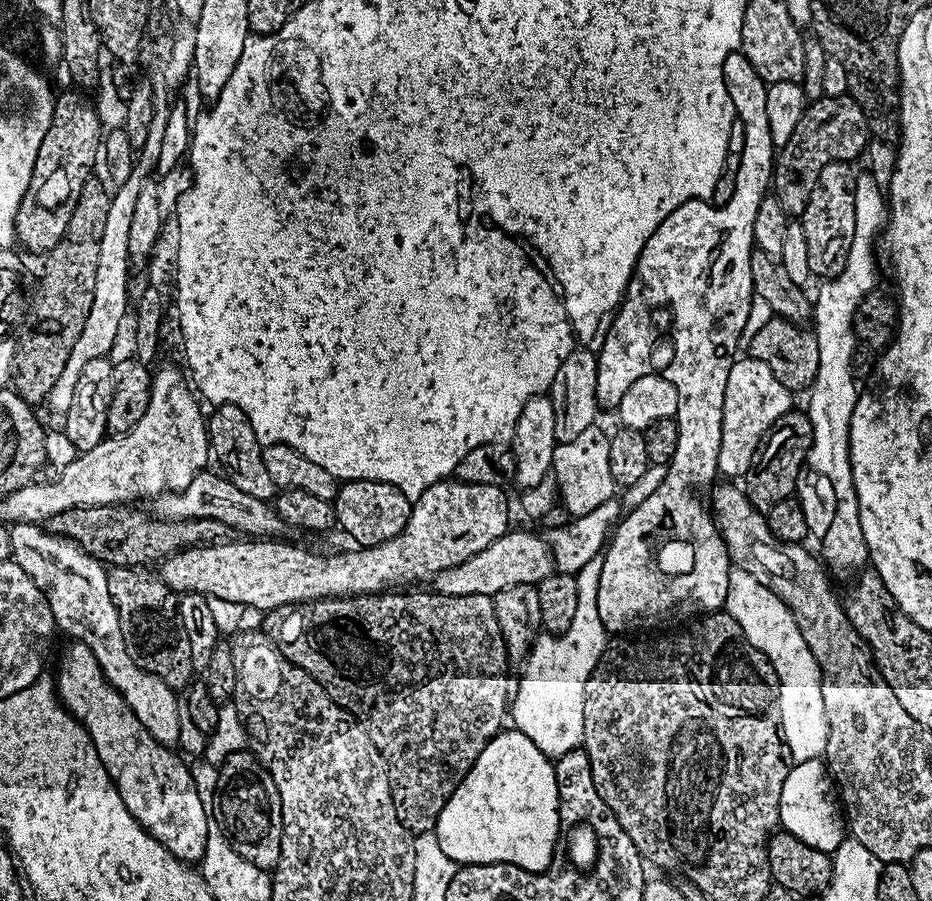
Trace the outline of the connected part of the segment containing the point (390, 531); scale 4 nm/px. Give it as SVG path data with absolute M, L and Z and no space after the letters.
M346 480L337 487L334 507L336 509L337 525L355 543L361 548L372 548L376 544L386 542L390 538L397 536L406 526L406 522L410 518L410 510L413 501L406 498L406 494L402 494L402 490L398 490L394 486L390 486L386 482L378 482L377 480Z

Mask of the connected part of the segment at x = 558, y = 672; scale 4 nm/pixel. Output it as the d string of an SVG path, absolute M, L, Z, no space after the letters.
M597 558L591 560L576 576L578 582L578 610L574 614L574 622L570 622L570 628L559 634L540 634L532 641L532 647L528 649L526 659L523 661L524 673L520 676L520 685L515 685L514 695L510 700L510 720L514 723L515 731L526 734L526 738L530 738L530 742L534 742L534 746L538 746L538 750L542 750L542 754L546 754L549 758L559 758L568 751L579 749L584 742L584 699L586 698L586 682L590 678L590 674L594 670L594 666L598 662L598 658L604 653L606 647L606 633L602 626L602 618L598 618L598 578L602 574L602 559Z

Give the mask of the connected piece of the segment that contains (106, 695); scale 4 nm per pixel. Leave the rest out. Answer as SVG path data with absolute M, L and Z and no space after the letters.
M72 642L72 645L65 650L64 657L60 660L60 669L57 670L56 676L54 675L54 687L62 707L67 712L71 712L72 717L90 734L92 745L102 766L114 782L122 802L126 802L126 810L130 810L132 817L179 860L198 862L202 859L206 850L210 812L204 807L202 798L198 798L191 767L187 763L184 765L172 753L175 751L169 745L159 744L144 729L142 722L138 722L134 710L130 710L130 706L126 706L122 694L118 694L116 687L109 684L102 674L102 666L98 666L98 658L94 658L94 654L88 646Z

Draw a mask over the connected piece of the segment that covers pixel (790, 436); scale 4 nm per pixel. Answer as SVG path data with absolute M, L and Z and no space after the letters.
M793 410L782 414L782 418L778 418L770 426L770 430L766 430L766 434L758 442L756 453L752 455L750 466L744 471L742 477L742 487L746 498L762 513L768 513L770 506L776 505L777 502L789 499L795 493L796 483L798 482L798 474L806 467L808 459L808 451L812 445L812 427L810 426L810 418L807 411Z

